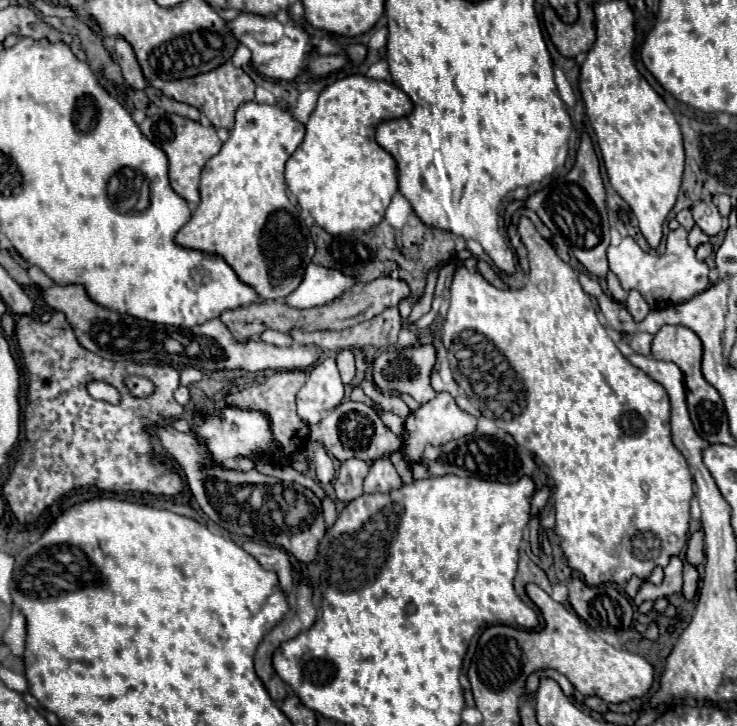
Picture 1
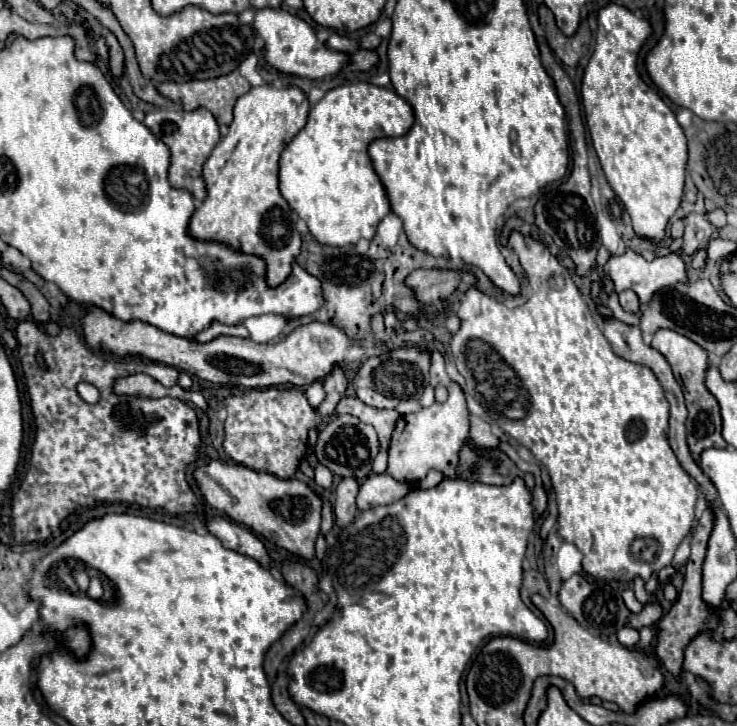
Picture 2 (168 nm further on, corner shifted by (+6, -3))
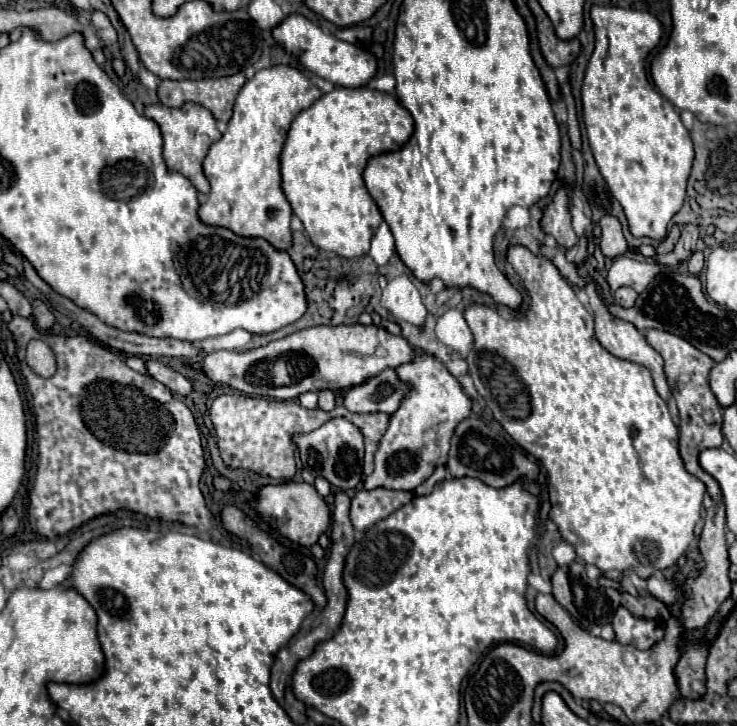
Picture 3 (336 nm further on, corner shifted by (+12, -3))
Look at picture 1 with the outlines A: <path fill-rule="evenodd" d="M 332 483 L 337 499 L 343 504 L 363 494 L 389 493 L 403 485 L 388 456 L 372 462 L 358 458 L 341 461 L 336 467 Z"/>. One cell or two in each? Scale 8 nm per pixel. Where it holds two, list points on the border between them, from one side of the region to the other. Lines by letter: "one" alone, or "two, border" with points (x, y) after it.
A: two, border (370, 462), (368, 472), (362, 481), (363, 493)

